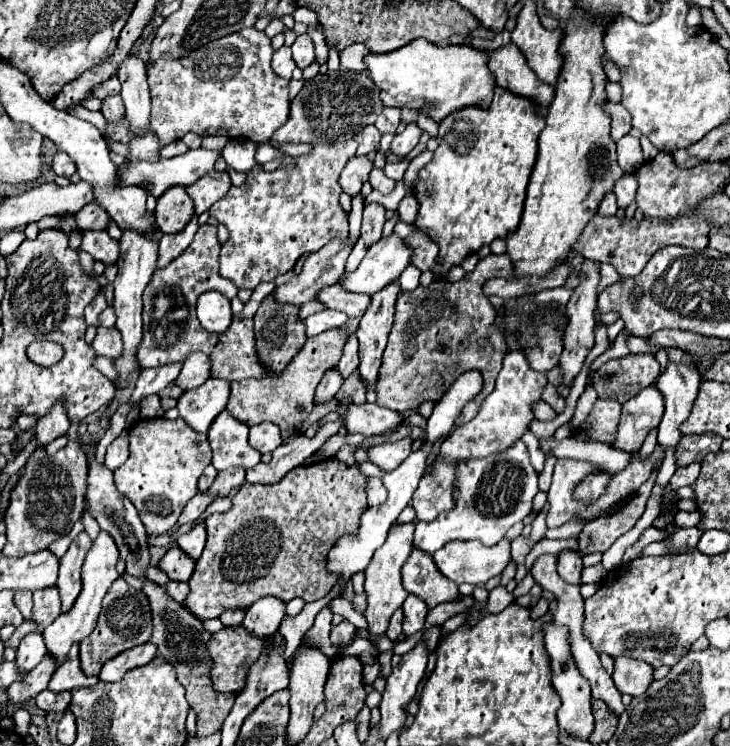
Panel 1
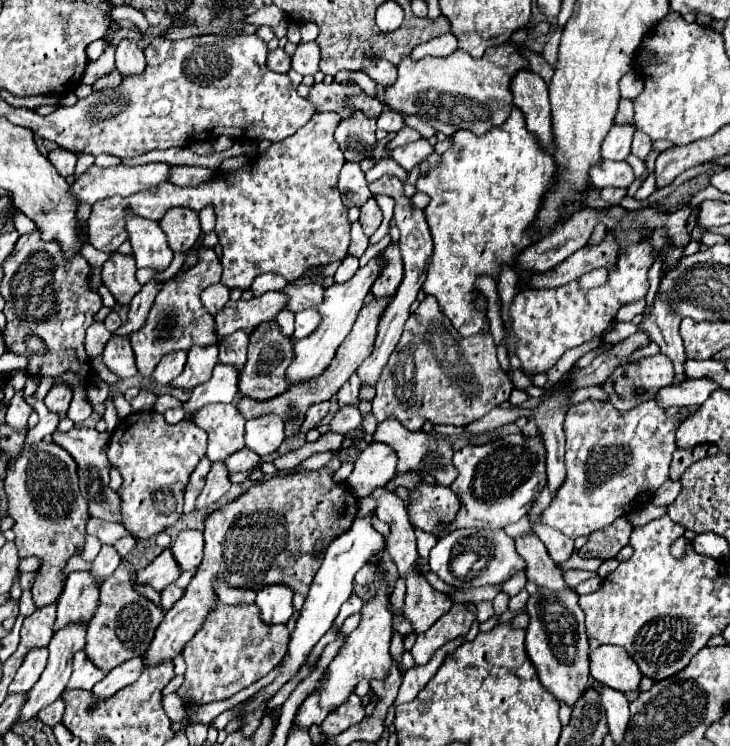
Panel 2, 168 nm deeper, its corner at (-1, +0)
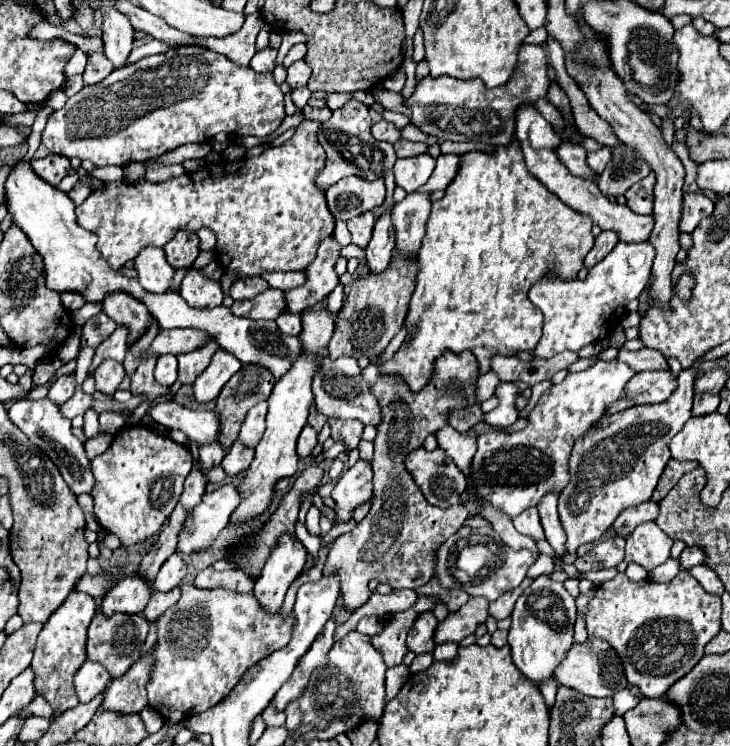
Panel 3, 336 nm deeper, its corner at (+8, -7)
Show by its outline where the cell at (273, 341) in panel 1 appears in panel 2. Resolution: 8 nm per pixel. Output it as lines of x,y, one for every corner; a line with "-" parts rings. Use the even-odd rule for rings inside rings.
262,323
250,335
248,361
238,375
238,395
266,401
286,391
286,369
294,357
294,339
284,337
274,323

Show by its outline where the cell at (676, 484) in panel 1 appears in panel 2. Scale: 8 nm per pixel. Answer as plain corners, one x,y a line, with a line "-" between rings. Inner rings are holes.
666,481
654,495
652,495
652,503
654,505
670,505
676,497
678,497
678,493
680,493
680,481

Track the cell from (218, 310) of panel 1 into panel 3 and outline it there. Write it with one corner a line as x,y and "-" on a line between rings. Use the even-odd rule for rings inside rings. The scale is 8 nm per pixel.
191,268
183,278
179,294
193,308
215,308
223,302
221,284
201,276
195,268

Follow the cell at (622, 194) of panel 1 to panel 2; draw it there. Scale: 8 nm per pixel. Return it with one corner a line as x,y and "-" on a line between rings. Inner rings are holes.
602,161
590,167
590,181
600,189
630,187
634,181
634,173
626,161

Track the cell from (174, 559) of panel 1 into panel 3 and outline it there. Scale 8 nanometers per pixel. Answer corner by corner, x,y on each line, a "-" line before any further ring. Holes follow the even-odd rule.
137,574
125,576
107,592
107,596
101,604
101,610
105,614
113,614
113,612
139,614
145,610
153,592
155,592
153,586
149,586
149,582
145,582
145,578
141,578

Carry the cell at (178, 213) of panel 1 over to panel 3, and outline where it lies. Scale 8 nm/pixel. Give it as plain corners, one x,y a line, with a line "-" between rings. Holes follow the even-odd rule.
179,230
165,246
163,246
165,254
167,254
167,262
173,268
185,268
191,266
199,254
199,238
193,232
187,230

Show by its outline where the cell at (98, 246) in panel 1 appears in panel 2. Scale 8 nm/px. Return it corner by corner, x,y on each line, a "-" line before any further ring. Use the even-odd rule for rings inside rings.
112,253
102,267
102,283
110,289
118,305
128,305
132,297
142,289
136,281
136,263
132,257

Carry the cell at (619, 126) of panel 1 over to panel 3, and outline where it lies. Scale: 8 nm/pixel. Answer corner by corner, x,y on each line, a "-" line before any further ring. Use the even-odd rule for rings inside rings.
603,146
595,152
587,152
587,162
595,172
603,172
605,166
611,162
611,158
613,158
613,148
609,146

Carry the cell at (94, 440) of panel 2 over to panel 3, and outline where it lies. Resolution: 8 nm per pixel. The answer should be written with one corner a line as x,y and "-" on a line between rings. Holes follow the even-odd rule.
47,398
17,400
9,406
9,418
19,430
23,430
29,436
29,440
35,446
39,446
51,460
55,460
55,464
59,466
59,472
63,474
63,480
69,484
69,488
73,490
75,496
93,490
95,480
93,480
93,472
91,472
91,460
85,454
83,442
71,434
71,420
63,418
59,414
59,408
53,406
53,402
49,402

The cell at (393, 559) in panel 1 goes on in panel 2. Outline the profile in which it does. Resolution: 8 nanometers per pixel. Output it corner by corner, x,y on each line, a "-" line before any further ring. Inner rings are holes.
366,565
366,567
362,567
362,571
358,571
356,583
358,585
376,585
378,591
376,591
374,599
362,607
360,625
348,635
340,653
334,657
334,661
326,669
326,681
316,691
312,691
304,699
304,703
298,707
298,711
294,715
294,721
292,721
292,727
310,729
312,725
320,725
332,711
338,709
340,703
344,703
350,697
350,693
356,689
358,681
362,681
362,679
366,679
366,681
386,679
386,675
390,673
390,667
392,667
392,659
390,659
392,613
386,607
386,603
388,603
386,581
378,575
378,567

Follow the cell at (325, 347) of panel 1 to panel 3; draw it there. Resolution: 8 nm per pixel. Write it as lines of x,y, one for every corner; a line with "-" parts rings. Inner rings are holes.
393,252
393,262
389,264
389,270
381,274
367,274
353,282
353,288
345,300
345,306
339,312
337,330
329,342
329,356
337,360
339,356
353,356
353,358
375,358
379,356
387,344
393,340
393,336
399,332
405,316
409,298
413,294
417,276
417,264
413,264
413,270
397,258
397,252

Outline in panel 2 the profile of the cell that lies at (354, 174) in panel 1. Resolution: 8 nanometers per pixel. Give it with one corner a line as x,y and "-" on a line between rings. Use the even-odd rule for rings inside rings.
346,163
342,167
338,177
338,189
342,193
342,201
346,207
354,207
354,205
362,207
372,197
366,175
358,163

